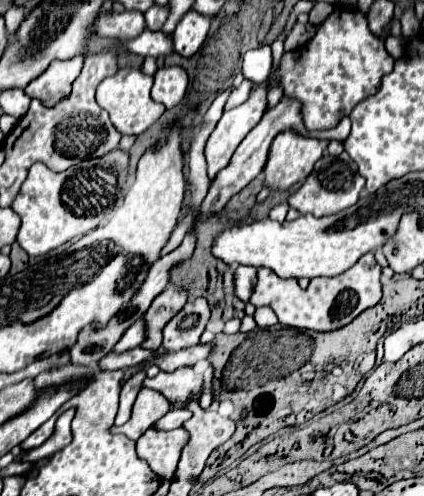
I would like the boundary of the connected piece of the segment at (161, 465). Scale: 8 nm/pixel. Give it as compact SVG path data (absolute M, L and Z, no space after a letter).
M150 426L136 442L136 452L160 478L174 478L182 448L188 444L188 430L176 428L162 432L156 426Z

